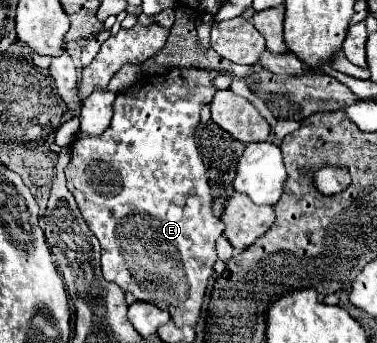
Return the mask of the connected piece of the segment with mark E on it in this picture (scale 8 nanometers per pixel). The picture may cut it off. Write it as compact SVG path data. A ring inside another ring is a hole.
M233 64L227 70L205 70L205 68L199 68L199 66L189 66L189 68L175 68L175 70L171 70L167 74L159 74L159 76L139 78L133 86L129 86L127 90L123 90L123 92L117 94L117 98L113 102L111 124L109 124L109 128L103 134L89 136L89 134L77 132L75 140L69 146L71 160L69 160L67 168L65 168L67 188L75 196L75 202L79 206L79 212L81 212L85 224L97 236L97 240L101 244L101 270L103 270L103 278L107 282L115 282L121 290L131 292L137 300L155 304L157 308L169 312L171 314L171 320L175 324L179 324L179 326L183 326L183 324L195 326L197 320L199 320L201 304L203 304L203 296L205 296L205 288L207 288L207 282L209 282L209 278L213 274L213 264L217 260L215 240L223 234L223 222L213 214L213 196L211 196L211 188L209 188L209 182L207 182L209 178L207 178L205 166L201 162L199 150L195 146L195 128L199 124L199 114L201 114L201 108L211 102L215 90L217 90L213 86L213 80L217 76L221 76L221 74L225 74L225 76L245 76L249 70L261 70L261 68L263 66L259 66L259 64L255 64L255 66L237 66L237 64Z

